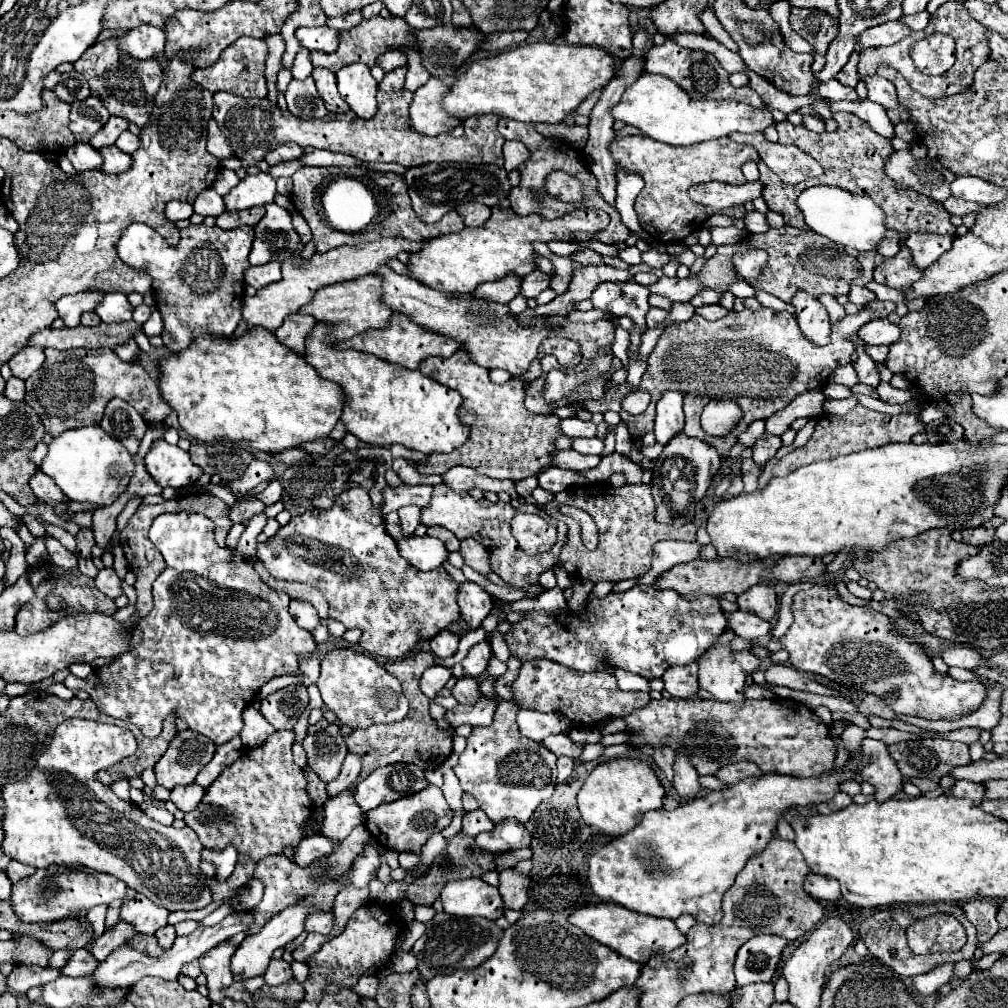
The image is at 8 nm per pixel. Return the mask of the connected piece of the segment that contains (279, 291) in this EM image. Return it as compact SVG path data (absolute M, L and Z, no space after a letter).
M381 238L375 242L365 242L365 244L357 244L357 246L339 246L333 248L325 254L313 254L309 260L305 260L301 266L293 266L291 260L283 262L283 280L265 286L263 290L259 290L255 296L247 296L243 300L243 318L247 322L249 328L253 326L263 326L267 330L277 330L285 316L297 312L303 304L307 304L313 294L327 284L335 284L335 282L343 282L343 280L353 280L357 276L365 276L365 274L373 274L379 266L385 264L385 260L395 258L397 252L405 250L405 252L417 252L421 248L421 242L409 242L403 238Z

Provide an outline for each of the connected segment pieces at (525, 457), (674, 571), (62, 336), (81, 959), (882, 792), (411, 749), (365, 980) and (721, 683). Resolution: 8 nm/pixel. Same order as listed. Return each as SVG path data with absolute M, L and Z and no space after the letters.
M545 338L525 376L515 376L499 386L489 380L489 370L477 366L463 350L457 350L451 358L425 358L419 364L419 370L463 396L459 418L471 428L471 434L461 448L451 454L431 454L429 464L417 466L417 470L421 474L445 474L453 466L467 466L489 478L523 480L527 476L537 476L537 472L549 464L551 454L555 452L555 438L561 434L559 418L555 414L531 414L523 406L525 384L541 376L540 361L544 356L555 356L563 368L575 368L581 362L577 342L565 338Z
M693 560L693 562L685 562L685 564L677 564L673 566L669 572L663 572L653 586L661 588L661 590L675 590L677 594L685 596L685 598L697 598L697 596L723 596L727 592L731 594L741 594L747 588L755 586L763 574L763 564L761 562L751 562L751 564L739 564L737 560Z
M131 322L121 324L105 324L87 328L87 326L75 326L75 328L45 328L33 336L29 342L31 346L39 348L57 348L57 350L69 350L69 348L113 348L117 344L127 342L139 326Z
M71 950L71 958L67 962L67 966L63 966L63 976L89 976L97 970L97 960L85 950Z
M865 738L861 752L869 754L873 758L871 764L867 764L859 772L859 776L875 788L875 800L885 802L885 800L891 800L893 796L897 796L901 792L903 776L901 776L899 768L895 766L895 760L889 756L885 744L879 740Z
M411 700L409 704L409 716L405 716L403 722L393 722L393 724L373 724L365 730L353 730L349 736L345 736L347 750L351 754L359 754L363 760L361 774L357 782L351 786L351 794L355 794L355 786L369 776L375 768L395 764L395 762L405 762L405 764L415 764L421 770L429 768L439 768L451 754L453 744L451 738L445 736L445 732L437 730L433 718L429 716L429 700Z
M361 976L359 984L353 988L357 994L363 994L367 998L373 998L375 992L377 992L377 986L379 986L379 980L377 976Z
M723 632L717 642L713 642L713 648L709 652L705 652L705 656L701 656L701 660L697 660L699 664L699 688L709 690L715 700L719 702L733 702L733 704L743 704L745 696L745 682L747 682L747 674L751 674L755 668L759 668L761 660L757 656L753 656L751 652L743 650L743 652L733 652L731 650L731 632Z

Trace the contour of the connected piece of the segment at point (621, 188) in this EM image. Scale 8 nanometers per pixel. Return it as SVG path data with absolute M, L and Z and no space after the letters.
M617 168L617 210L623 218L623 222L627 224L627 228L637 234L639 238L643 238L645 242L649 242L649 234L639 226L637 222L637 214L633 210L633 202L635 202L635 196L641 192L641 186L643 186L643 180L639 176L633 176L633 174L623 174L619 168Z

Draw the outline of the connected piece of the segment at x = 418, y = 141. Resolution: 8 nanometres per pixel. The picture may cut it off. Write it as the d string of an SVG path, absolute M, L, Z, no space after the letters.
M399 90L393 94L387 92L377 92L377 102L379 102L379 112L375 114L373 120L361 120L353 112L347 114L327 114L321 120L301 120L295 118L291 112L283 112L279 106L273 106L267 98L241 98L233 96L227 92L217 92L215 96L215 106L213 106L213 118L217 120L217 126L221 132L225 132L225 138L229 140L229 146L233 148L233 156L243 162L243 168L255 166L265 158L265 154L281 144L295 142L301 148L319 148L319 150L329 150L329 152L341 152L355 156L357 160L363 162L397 162L403 166L423 166L429 162L469 162L469 164L497 164L503 166L503 136L497 130L497 120L499 116L485 114L485 116L471 116L465 120L465 136L455 138L451 134L439 134L439 136L421 136L413 128L409 128L409 104L413 100L413 92L409 90Z

